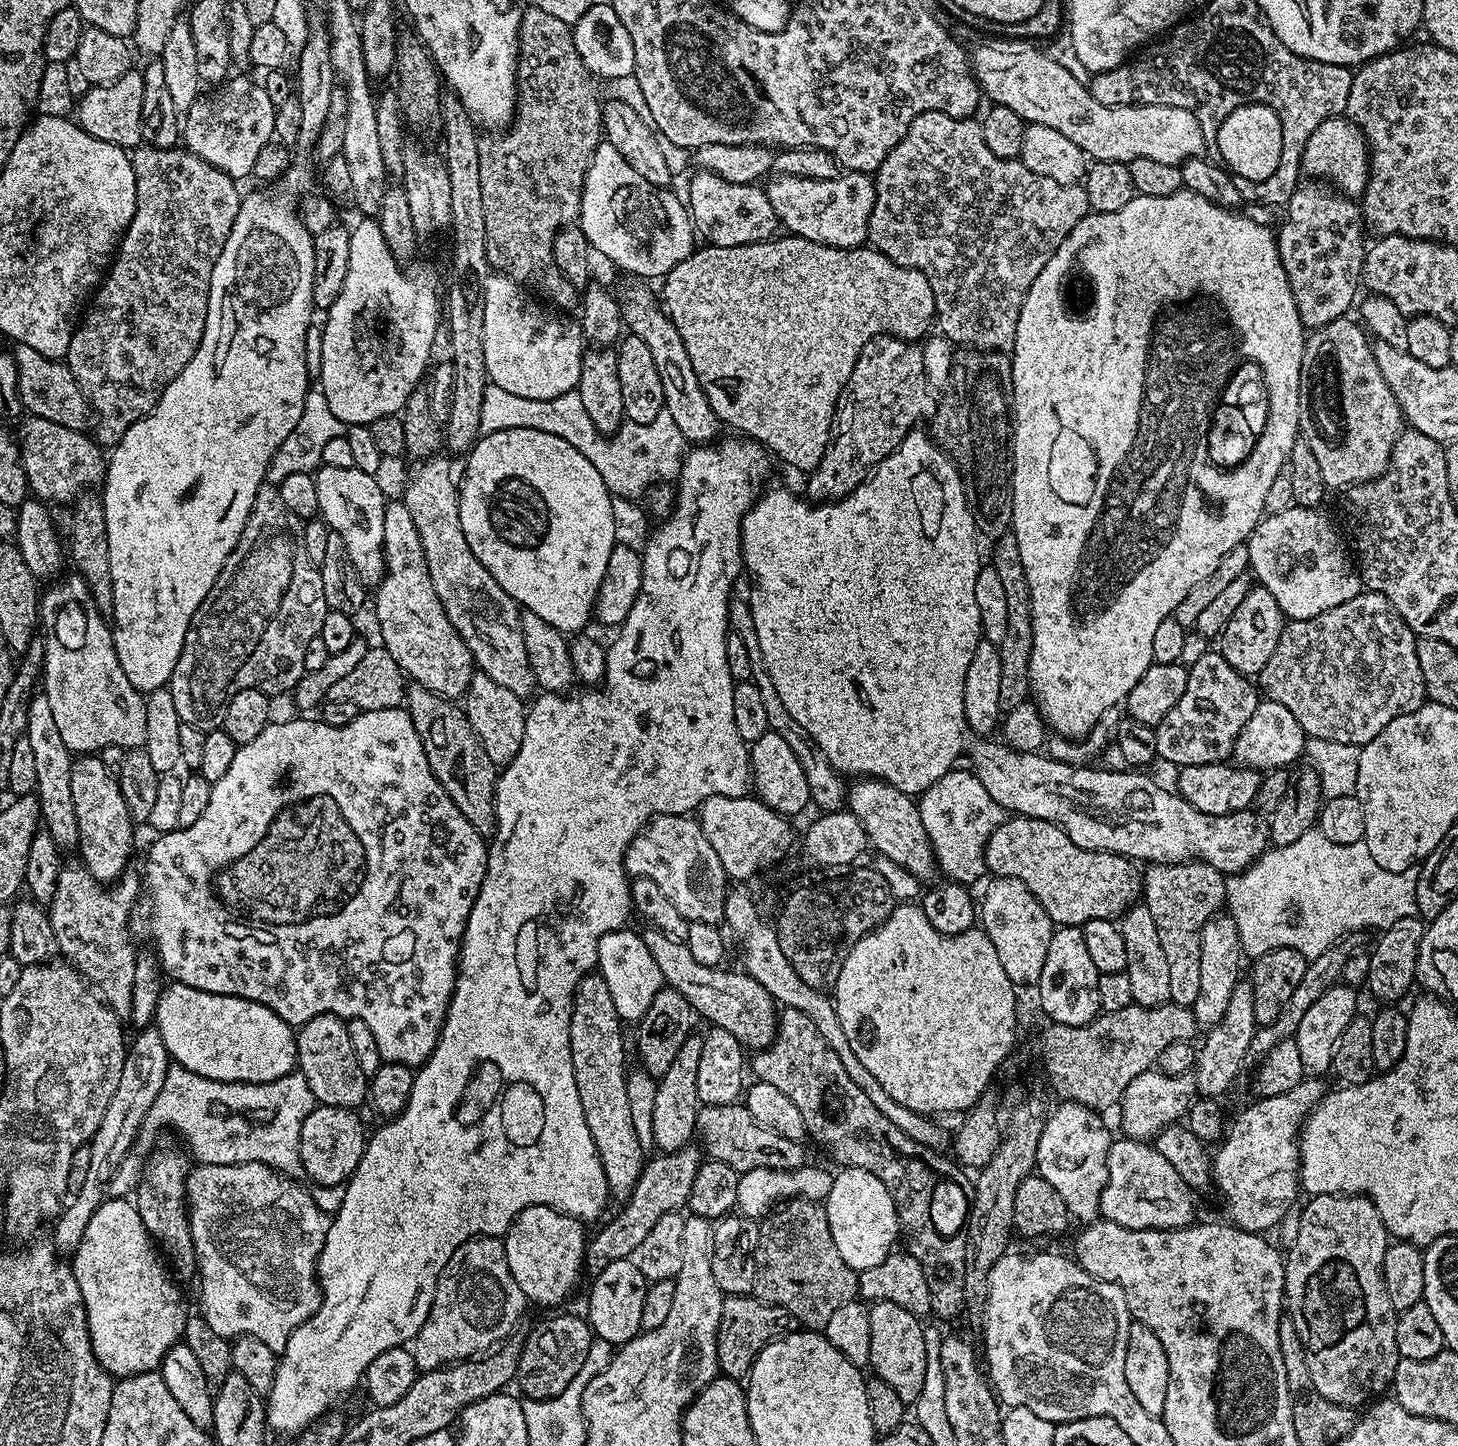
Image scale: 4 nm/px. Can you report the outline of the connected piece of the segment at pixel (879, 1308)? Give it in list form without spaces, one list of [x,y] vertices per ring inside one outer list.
[[[875,1301],[869,1307],[870,1358],[868,1364],[886,1386],[893,1388],[905,1406],[915,1405],[922,1394],[922,1381],[926,1378],[925,1325],[921,1317],[894,1302]]]

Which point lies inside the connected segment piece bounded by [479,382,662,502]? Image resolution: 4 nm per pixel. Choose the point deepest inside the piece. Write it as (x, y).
(624, 460)

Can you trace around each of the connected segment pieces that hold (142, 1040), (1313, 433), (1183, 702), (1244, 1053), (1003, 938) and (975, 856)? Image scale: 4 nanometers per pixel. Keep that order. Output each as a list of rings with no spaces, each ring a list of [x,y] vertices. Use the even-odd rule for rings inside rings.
[[[144,1027],[135,1034],[136,1041],[133,1044],[131,1041],[124,1058],[122,1078],[118,1078],[118,1087],[110,1097],[106,1114],[102,1114],[102,1122],[90,1141],[90,1171],[86,1174],[86,1182],[82,1182],[82,1190],[75,1192],[63,1205],[51,1229],[52,1244],[60,1252],[75,1253],[76,1247],[82,1242],[82,1234],[94,1210],[100,1205],[100,1201],[105,1199],[104,1187],[115,1178],[120,1163],[124,1159],[129,1159],[129,1152],[136,1144],[141,1129],[149,1119],[155,1099],[161,1093],[168,1077],[170,1067],[168,1045],[164,1044],[159,1027]]]
[[[1340,317],[1307,337],[1300,371],[1299,433],[1313,451],[1329,489],[1380,476],[1402,426],[1399,404],[1378,370],[1365,329],[1348,319]]]
[[[1209,650],[1202,654],[1202,658],[1188,668],[1186,678],[1186,690],[1182,690],[1182,698],[1174,702],[1174,710],[1162,718],[1160,724],[1155,725],[1156,730],[1156,754],[1162,761],[1169,760],[1175,766],[1185,764],[1219,764],[1227,761],[1236,751],[1236,743],[1241,730],[1250,722],[1250,716],[1254,714],[1258,703],[1257,689],[1252,689],[1253,681],[1244,676],[1219,651]]]
[[[1249,983],[1237,984],[1234,994],[1230,994],[1230,1006],[1226,1006],[1226,1014],[1222,1014],[1222,1018],[1213,1028],[1207,1029],[1205,1036],[1208,1037],[1198,1044],[1194,1088],[1201,1097],[1220,1098],[1235,1082],[1236,1075],[1240,1072],[1240,1063],[1247,1058],[1252,1039],[1258,1036],[1258,1021],[1254,1018],[1252,988]]]
[[[997,875],[996,880],[984,892],[984,901],[978,904],[978,920],[990,942],[994,942],[994,950],[998,950],[998,962],[1002,962],[1002,970],[1012,979],[1013,985],[1035,984],[1039,981],[1040,971],[1046,962],[1046,952],[1050,950],[1050,940],[1054,931],[1054,922],[1048,917],[1043,902],[1028,888],[1026,882],[1016,876]]]
[[[953,769],[930,787],[918,800],[923,828],[932,841],[941,863],[964,868],[976,874],[986,866],[985,852],[988,840],[1005,819],[1005,809],[990,796],[984,784],[969,769]]]

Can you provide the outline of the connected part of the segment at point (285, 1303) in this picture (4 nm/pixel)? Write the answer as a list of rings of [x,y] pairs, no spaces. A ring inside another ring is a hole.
[[[300,1268],[300,1272],[259,1273],[253,1284],[244,1284],[248,1275],[236,1272],[232,1280],[224,1280],[224,1284],[216,1284],[216,1288],[208,1288],[208,1304],[202,1307],[204,1320],[219,1337],[235,1340],[239,1336],[250,1336],[265,1343],[270,1350],[276,1352],[276,1344],[280,1344],[280,1354],[289,1342],[294,1329],[308,1320],[321,1306],[323,1291],[319,1284],[318,1272],[308,1272],[308,1268]],[[240,1300],[244,1300],[244,1312],[240,1312]]]

